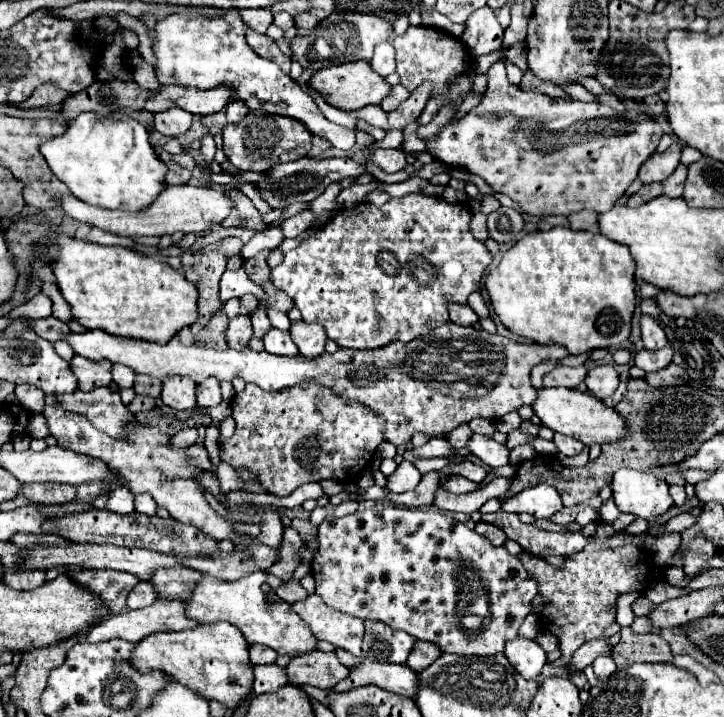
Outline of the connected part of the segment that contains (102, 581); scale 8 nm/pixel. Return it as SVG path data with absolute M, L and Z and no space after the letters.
M84 569L78 573L70 573L70 577L90 587L102 601L106 601L110 615L126 611L126 597L128 593L140 583L138 577L122 571L96 571L96 569Z

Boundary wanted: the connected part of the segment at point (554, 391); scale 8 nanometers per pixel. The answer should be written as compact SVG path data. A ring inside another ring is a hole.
M566 387L540 389L532 409L548 429L574 437L574 439L582 441L584 445L592 445L592 443L602 445L602 443L620 441L628 431L624 417L620 417L612 407L606 407L600 399L592 397L590 393L570 391Z

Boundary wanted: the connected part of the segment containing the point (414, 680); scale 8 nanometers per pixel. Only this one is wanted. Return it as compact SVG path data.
M364 661L360 667L354 667L352 673L334 685L334 691L350 691L362 685L378 685L386 691L416 697L418 689L418 673L412 671L408 665L392 665L392 663L376 663Z

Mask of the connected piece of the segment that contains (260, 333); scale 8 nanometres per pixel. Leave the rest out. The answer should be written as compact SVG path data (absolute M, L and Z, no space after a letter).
M256 309L256 311L252 311L252 313L250 313L250 319L252 319L254 335L256 335L258 339L262 339L262 337L264 337L264 333L268 333L268 329L272 329L272 325L270 325L270 319L268 319L266 311L260 311L260 309Z

